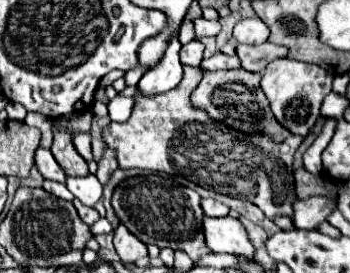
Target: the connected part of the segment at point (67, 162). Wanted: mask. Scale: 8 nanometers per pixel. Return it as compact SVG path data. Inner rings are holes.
M53 125L53 145L51 153L65 171L67 177L85 177L87 171L87 161L77 153L77 149L71 143L71 135L67 129Z

